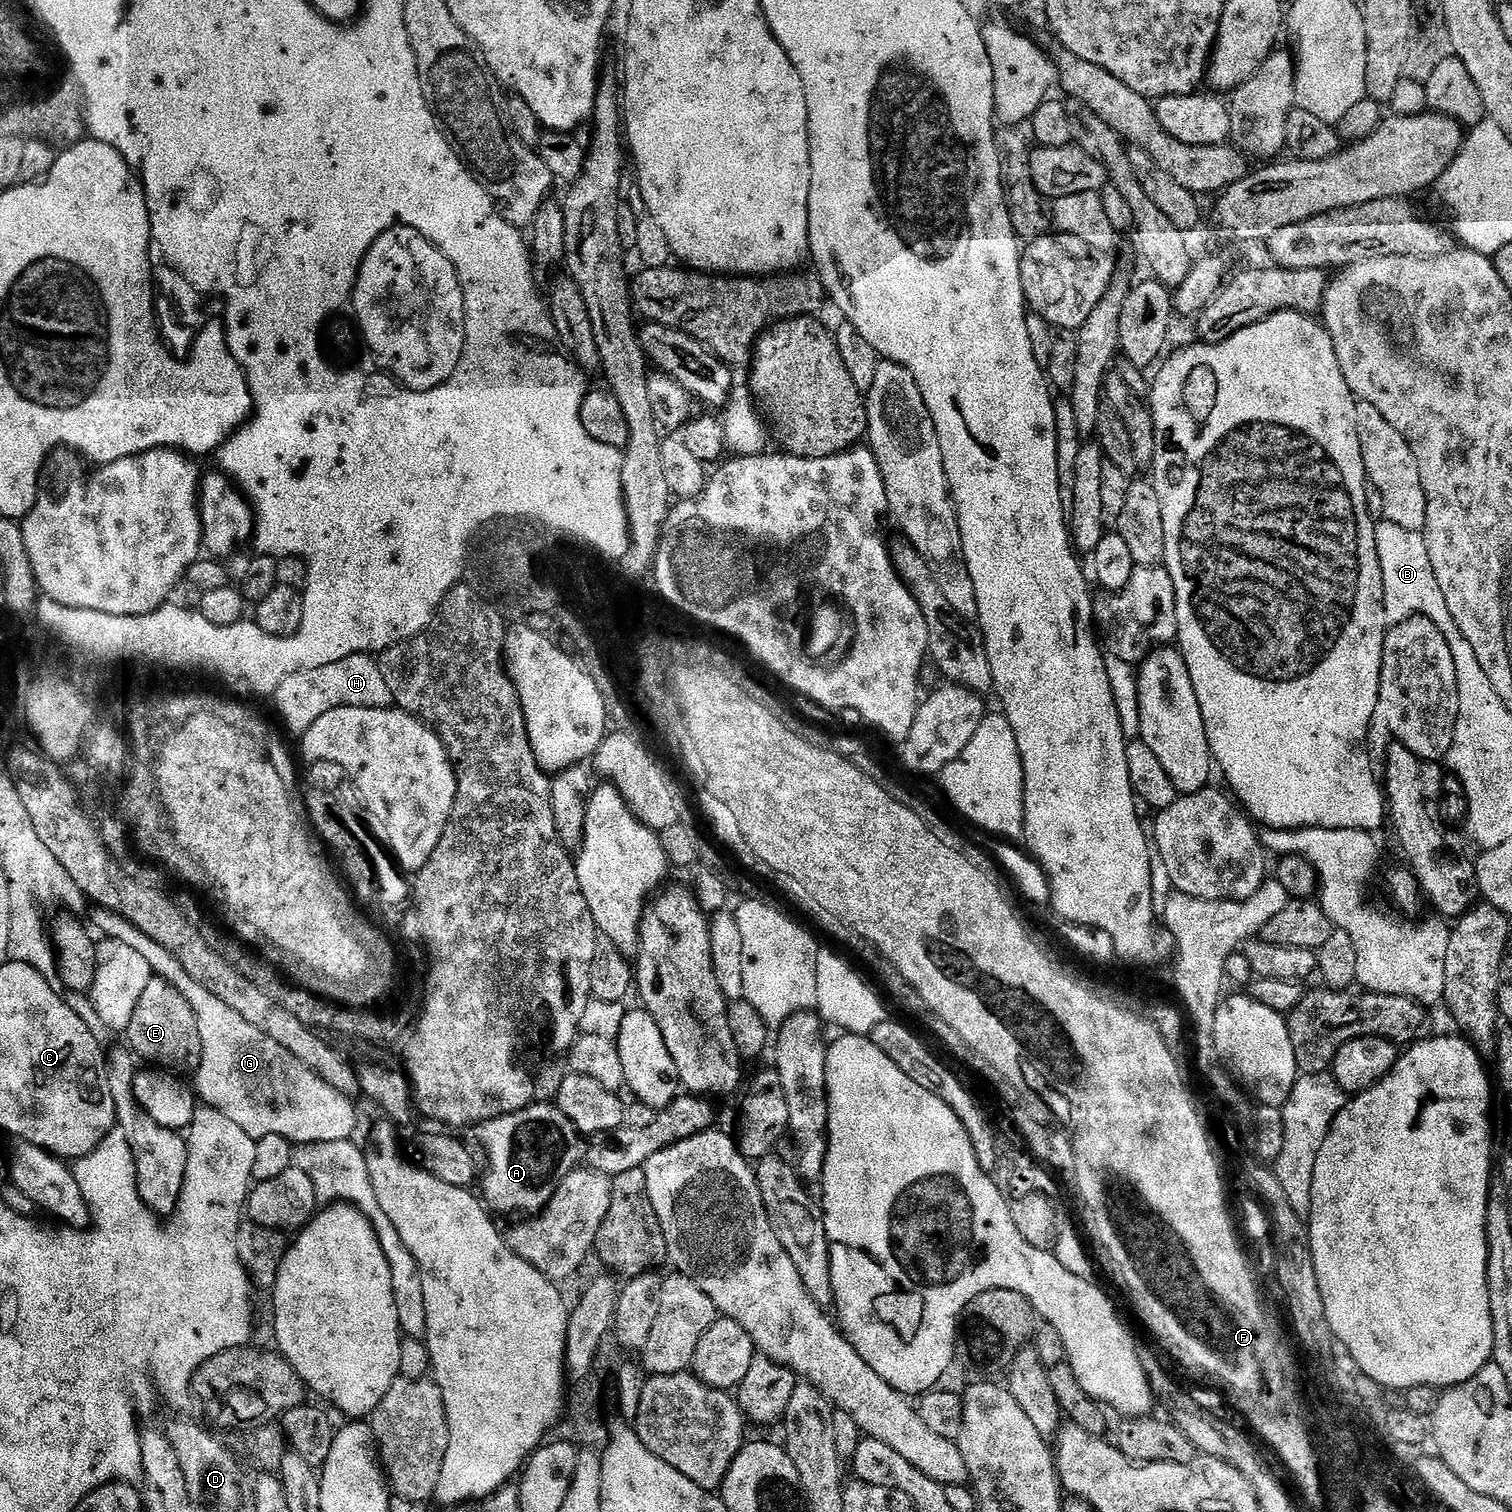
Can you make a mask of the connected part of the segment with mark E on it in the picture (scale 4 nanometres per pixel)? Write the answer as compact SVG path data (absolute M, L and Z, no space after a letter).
M152 978L134 1007L126 1031L128 1044L149 1065L173 1074L191 1073L200 1063L203 1054L202 1042L199 1038L198 1022L190 1002L182 998L182 994L170 986L170 982Z

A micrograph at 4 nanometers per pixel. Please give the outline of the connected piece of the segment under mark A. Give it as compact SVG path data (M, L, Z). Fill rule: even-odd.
M519 1108L517 1112L506 1112L498 1116L493 1116L489 1120L485 1120L482 1124L475 1129L476 1136L480 1139L480 1144L484 1147L484 1152L488 1155L488 1165L483 1165L482 1176L484 1172L484 1196L482 1200L485 1205L493 1213L496 1212L524 1212L520 1214L536 1214L539 1213L545 1205L550 1202L552 1195L558 1190L558 1186L562 1181L575 1172L577 1164L540 1164L540 1160L546 1160L546 1158L540 1158L540 1152L530 1152L530 1138L534 1144L540 1146L542 1142L542 1130L544 1130L544 1120L540 1122L534 1122L532 1128L530 1128L530 1120L524 1120L524 1114L522 1114L522 1108ZM520 1115L520 1122L516 1124L516 1128L512 1126L512 1120L518 1118Z

